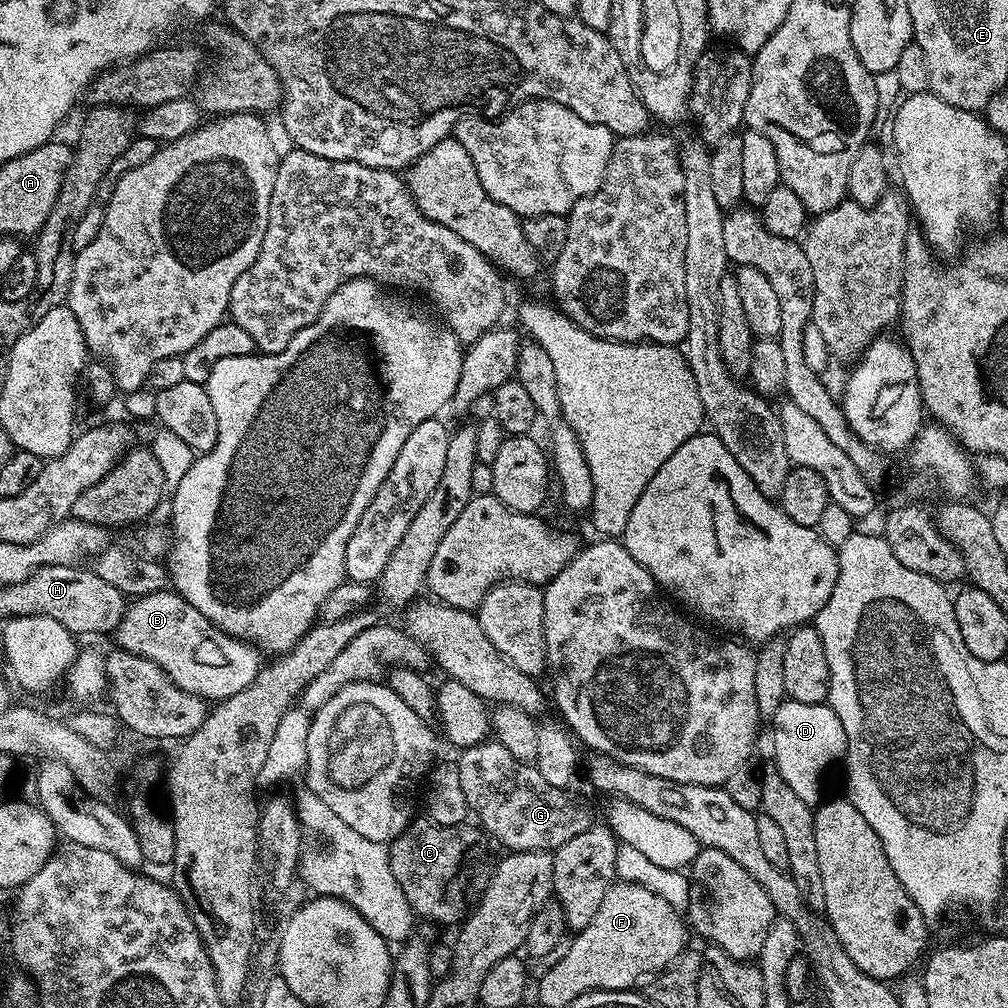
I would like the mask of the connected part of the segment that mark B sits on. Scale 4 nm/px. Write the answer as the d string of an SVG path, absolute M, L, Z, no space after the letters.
M175 590L135 597L125 607L124 617L122 622L118 622L114 639L122 650L150 658L150 662L158 665L175 684L182 686L182 690L202 696L208 702L219 702L238 694L238 690L246 690L246 686L254 682L262 667L261 653L253 645L245 644L243 640L237 640L235 636L218 630L218 626L198 614L198 610L194 610L194 606L190 606L190 602L186 602Z

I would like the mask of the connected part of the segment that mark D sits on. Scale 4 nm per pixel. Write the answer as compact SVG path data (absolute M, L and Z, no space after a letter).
M785 699L782 706L770 718L770 724L772 724L772 746L776 758L774 766L786 776L794 774L795 779L793 778L793 781L795 783L810 782L809 801L814 804L819 803L822 798L820 788L826 770L834 762L839 763L847 753L848 743L846 742L846 732L842 727L841 719L834 714L831 705L827 703L814 704Z

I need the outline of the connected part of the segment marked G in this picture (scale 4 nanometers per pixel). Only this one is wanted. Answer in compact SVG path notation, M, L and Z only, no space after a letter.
M485 742L463 749L456 764L471 815L476 815L480 819L479 827L498 843L505 844L508 852L538 850L553 853L594 823L594 817L571 796L570 791L550 785L542 778L535 763L514 757L499 742Z

